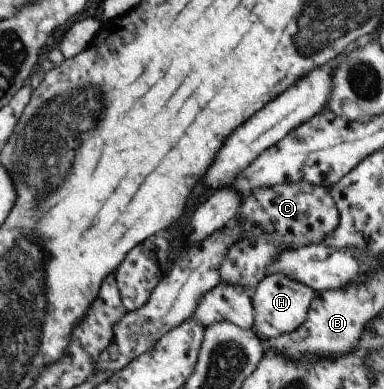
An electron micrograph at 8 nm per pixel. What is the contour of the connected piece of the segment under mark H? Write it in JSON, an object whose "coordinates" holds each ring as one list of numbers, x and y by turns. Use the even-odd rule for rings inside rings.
{"coordinates":[[271,274,264,276,251,293,254,315,251,327,253,333,257,334,259,339,267,341,278,335,295,331,304,322,313,298,314,291,310,287,295,280,290,280,284,275]]}

